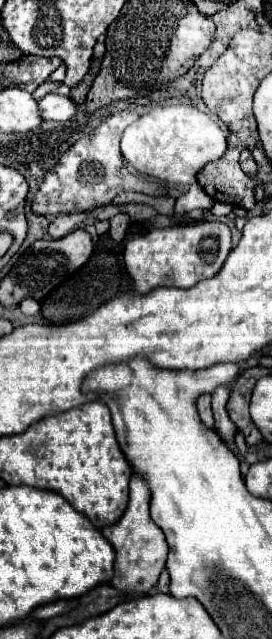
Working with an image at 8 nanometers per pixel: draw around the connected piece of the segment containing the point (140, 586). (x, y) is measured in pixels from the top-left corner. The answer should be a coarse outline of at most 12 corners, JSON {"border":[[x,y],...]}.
{"border":[[130,480],[124,516],[106,536],[116,552],[110,584],[148,594],[166,566],[150,490]]}

